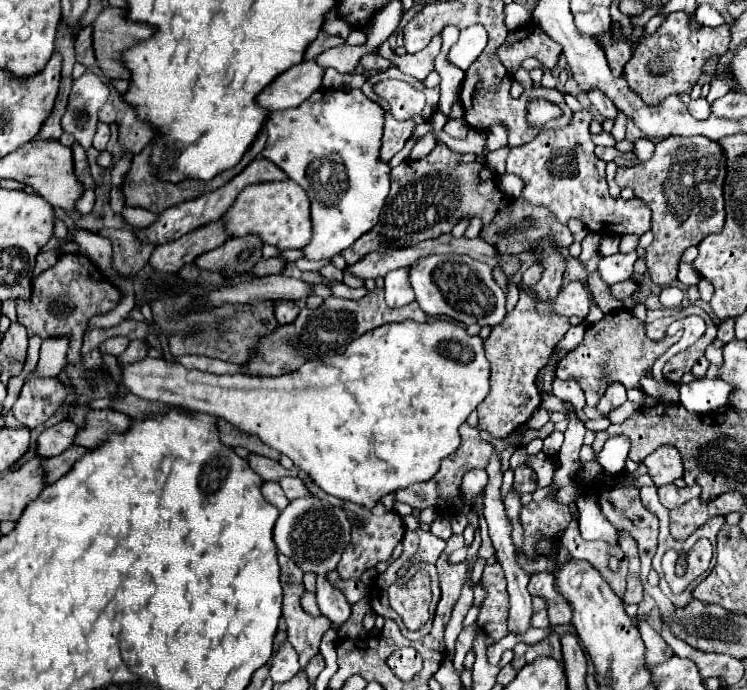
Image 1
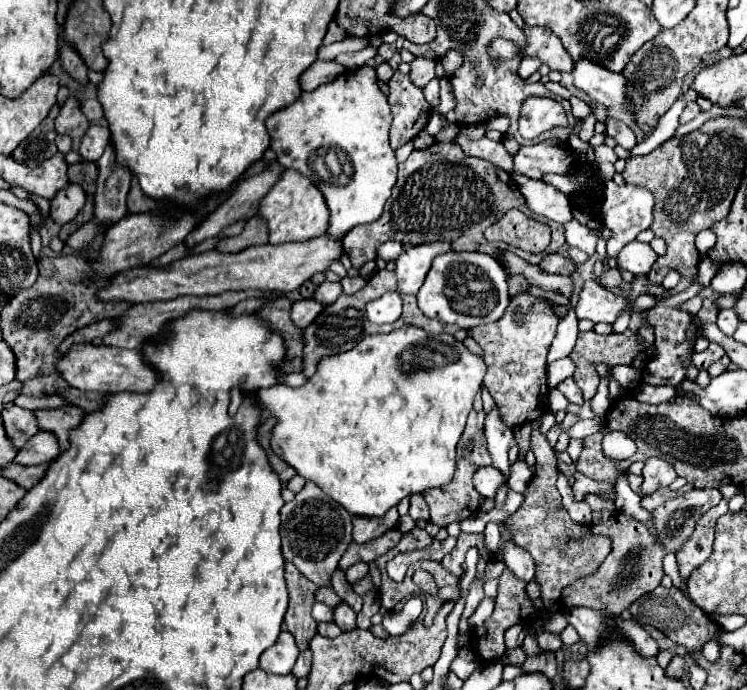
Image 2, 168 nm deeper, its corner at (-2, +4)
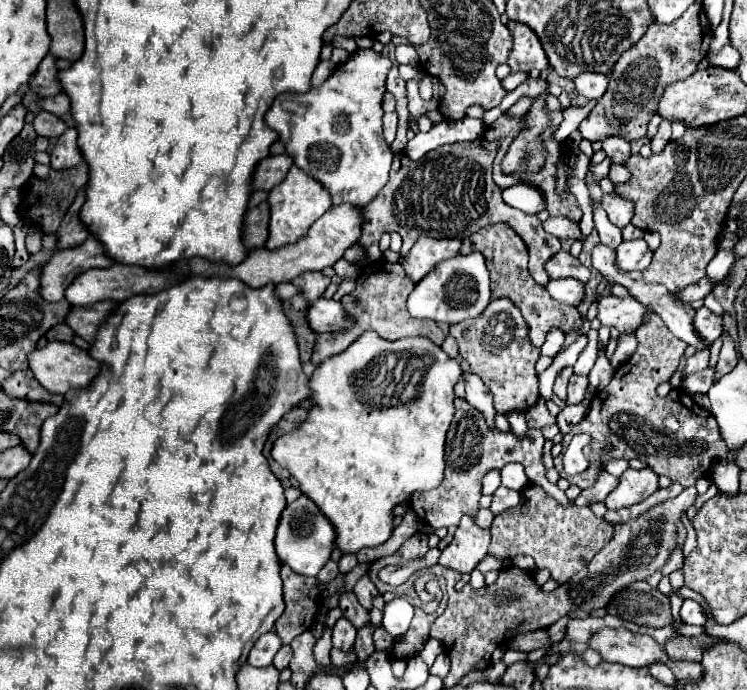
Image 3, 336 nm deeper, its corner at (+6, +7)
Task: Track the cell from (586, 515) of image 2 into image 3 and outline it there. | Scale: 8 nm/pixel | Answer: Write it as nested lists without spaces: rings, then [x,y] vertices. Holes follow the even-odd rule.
[[[457,397],[455,415],[445,441],[445,479],[439,485],[439,489],[413,493],[411,509],[417,513],[421,521],[429,523],[433,529],[459,525],[461,515],[469,515],[471,519],[475,519],[479,511],[479,499],[481,499],[481,479],[485,477],[485,473],[493,469],[501,469],[507,463],[521,463],[525,467],[525,475],[529,477],[529,481],[539,483],[545,489],[545,493],[549,493],[555,501],[563,505],[573,505],[573,501],[569,501],[557,485],[545,479],[545,467],[541,461],[543,443],[545,437],[541,435],[539,429],[527,429],[525,437],[517,437],[511,431],[503,433],[499,429],[489,429],[485,417],[475,407],[471,407],[465,399]]]

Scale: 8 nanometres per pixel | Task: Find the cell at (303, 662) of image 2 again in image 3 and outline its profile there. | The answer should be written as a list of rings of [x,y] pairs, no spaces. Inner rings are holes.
[[[283,645],[279,651],[277,651],[277,655],[275,655],[275,659],[273,659],[273,665],[275,665],[275,669],[279,669],[279,671],[283,671],[285,667],[289,667],[289,661],[291,661],[291,647],[287,645]]]

